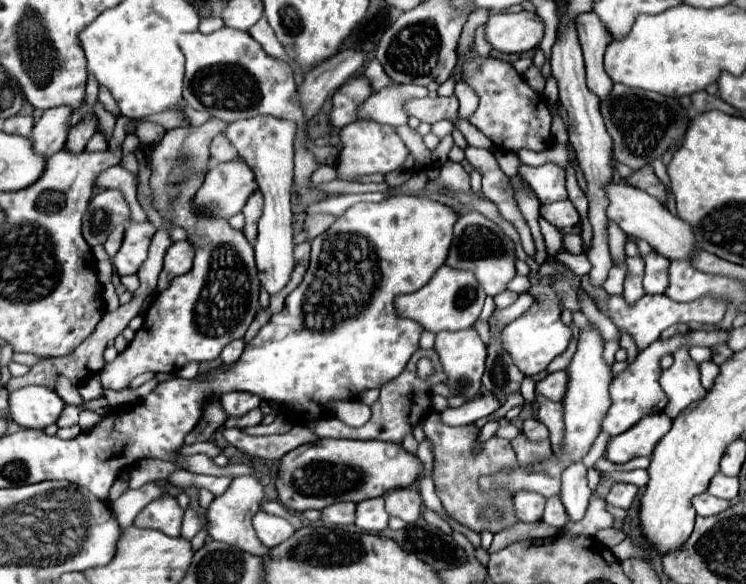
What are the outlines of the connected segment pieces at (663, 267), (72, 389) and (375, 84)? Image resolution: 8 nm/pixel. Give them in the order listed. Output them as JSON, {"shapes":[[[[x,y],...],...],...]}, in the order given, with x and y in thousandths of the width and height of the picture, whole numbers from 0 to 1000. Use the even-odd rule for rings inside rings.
{"shapes":[[[[873,433],[865,440],[865,481],[862,491],[870,503],[889,503],[897,485],[897,464],[894,464],[897,443],[891,443],[883,433]]],[[[84,642],[74,646],[74,666],[76,666],[76,673],[84,680],[84,687],[90,693],[109,693],[111,690],[103,663],[90,646],[84,646]]],[[[500,101],[500,104],[489,115],[487,128],[489,128],[489,135],[495,135],[500,156],[511,156],[513,149],[527,146],[527,139],[524,139],[521,128],[513,122],[513,115],[511,115],[511,108],[508,108],[505,101]]]]}

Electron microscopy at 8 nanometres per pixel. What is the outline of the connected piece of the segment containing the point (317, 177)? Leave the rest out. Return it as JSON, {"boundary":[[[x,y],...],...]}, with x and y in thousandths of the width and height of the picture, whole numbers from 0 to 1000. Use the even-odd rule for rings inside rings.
{"boundary":[[[433,283],[433,286],[425,286],[422,300],[417,300],[420,313],[433,313],[433,310],[446,310],[452,307],[452,289],[449,286],[441,286],[441,283]]]}

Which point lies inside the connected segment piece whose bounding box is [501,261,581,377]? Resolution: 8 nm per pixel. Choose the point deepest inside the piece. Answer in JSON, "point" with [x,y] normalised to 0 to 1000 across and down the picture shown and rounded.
{"point":[714,582]}

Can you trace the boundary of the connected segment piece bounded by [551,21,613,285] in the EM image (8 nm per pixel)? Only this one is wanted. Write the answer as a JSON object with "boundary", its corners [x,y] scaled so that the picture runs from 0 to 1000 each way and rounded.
{"boundary":[[[771,36],[763,39],[760,53],[752,57],[749,70],[741,77],[739,94],[739,118],[741,132],[749,146],[749,176],[757,183],[763,200],[763,245],[771,252],[776,286],[784,296],[787,307],[787,337],[790,337],[790,378],[795,385],[795,416],[792,430],[787,430],[790,447],[795,450],[795,461],[790,467],[795,488],[808,488],[814,478],[814,464],[822,457],[819,437],[816,437],[816,409],[814,409],[814,337],[811,337],[811,317],[822,303],[822,283],[819,283],[819,235],[811,224],[808,200],[803,193],[803,166],[798,166],[787,142],[784,142],[784,111],[782,111],[782,91],[776,80]]]}

